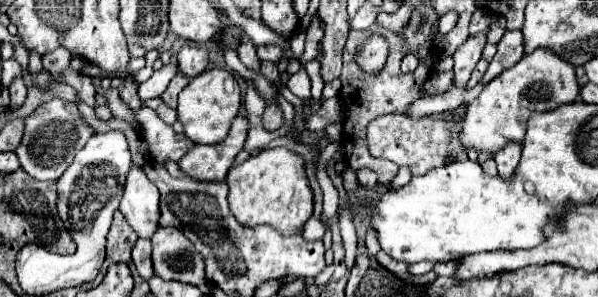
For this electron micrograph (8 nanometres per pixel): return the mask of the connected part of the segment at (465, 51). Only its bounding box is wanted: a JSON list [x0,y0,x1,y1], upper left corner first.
[454,33,486,89]

